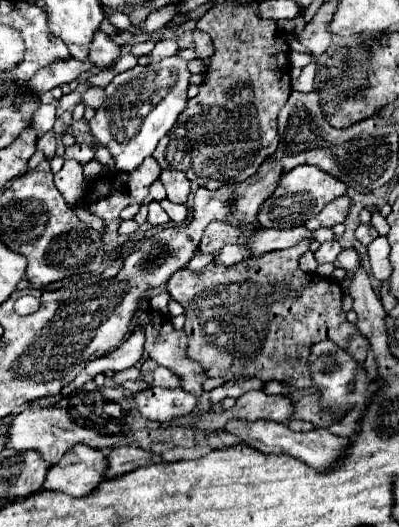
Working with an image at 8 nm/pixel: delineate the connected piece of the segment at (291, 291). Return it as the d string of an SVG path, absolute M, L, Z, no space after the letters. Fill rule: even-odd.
M301 241L291 249L271 251L259 259L245 259L239 265L225 267L221 263L209 263L201 271L179 269L171 275L167 283L169 295L179 301L185 309L185 333L189 337L189 357L197 361L209 377L221 377L223 381L239 377L257 377L261 381L281 381L295 389L309 389L313 379L309 375L309 351L315 343L331 339L335 345L343 347L359 365L363 365L369 341L359 333L359 329L347 321L341 309L343 289L331 277L313 277L299 269L299 257L309 251L309 241Z

